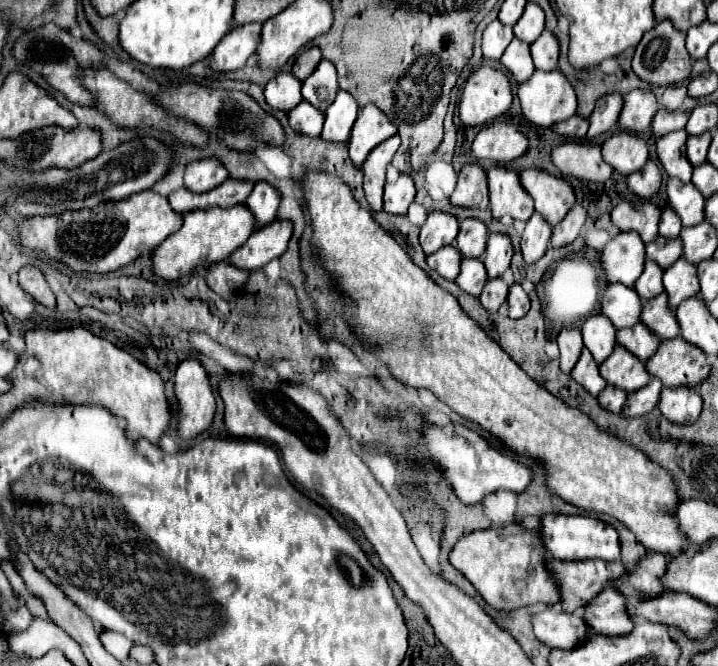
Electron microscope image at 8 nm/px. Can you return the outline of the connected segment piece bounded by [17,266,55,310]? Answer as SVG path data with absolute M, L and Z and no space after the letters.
M25 266L25 268L19 270L19 274L17 274L17 282L19 282L19 286L21 286L27 294L33 296L35 302L39 302L39 304L43 304L43 306L47 306L47 308L51 308L51 310L55 308L55 294L51 292L49 284L45 282L45 278L43 278L43 274L41 274L39 270L35 270L35 268L31 268L31 266Z

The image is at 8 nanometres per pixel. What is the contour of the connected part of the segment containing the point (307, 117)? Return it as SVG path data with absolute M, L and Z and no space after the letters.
M301 102L297 104L293 110L289 110L289 126L305 136L317 138L321 134L321 126L323 126L323 114L319 110L315 110L311 104Z

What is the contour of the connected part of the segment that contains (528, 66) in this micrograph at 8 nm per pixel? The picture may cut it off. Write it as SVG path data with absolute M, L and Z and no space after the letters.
M513 38L513 42L507 46L505 54L501 56L501 64L513 74L513 78L519 84L525 82L527 78L531 78L531 74L535 72L529 46L525 42L519 42L517 38Z

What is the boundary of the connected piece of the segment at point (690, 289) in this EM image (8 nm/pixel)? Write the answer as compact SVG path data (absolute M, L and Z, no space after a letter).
M679 258L673 266L665 270L663 288L667 292L669 308L675 308L679 306L679 302L695 296L699 292L699 278L695 278L695 266L687 266L687 262Z

